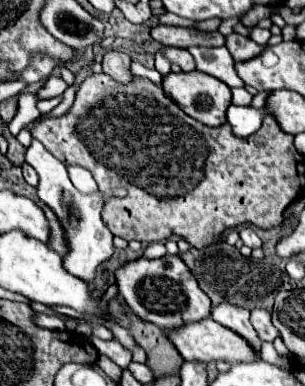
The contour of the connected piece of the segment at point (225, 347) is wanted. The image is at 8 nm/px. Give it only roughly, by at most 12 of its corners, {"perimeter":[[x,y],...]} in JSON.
{"perimeter":[[212,318],[168,332],[184,360],[256,362],[258,352]]}

